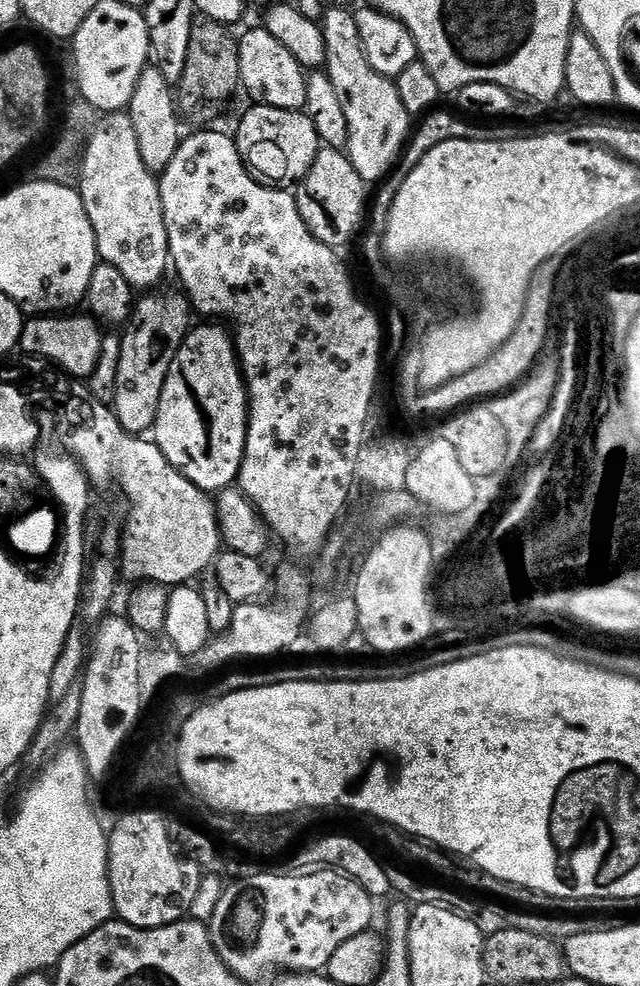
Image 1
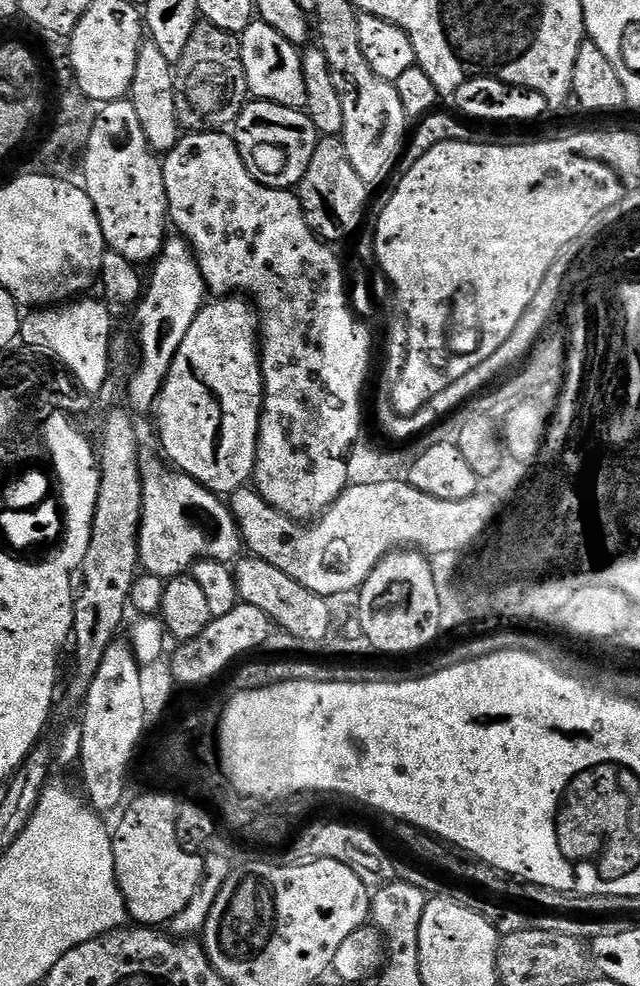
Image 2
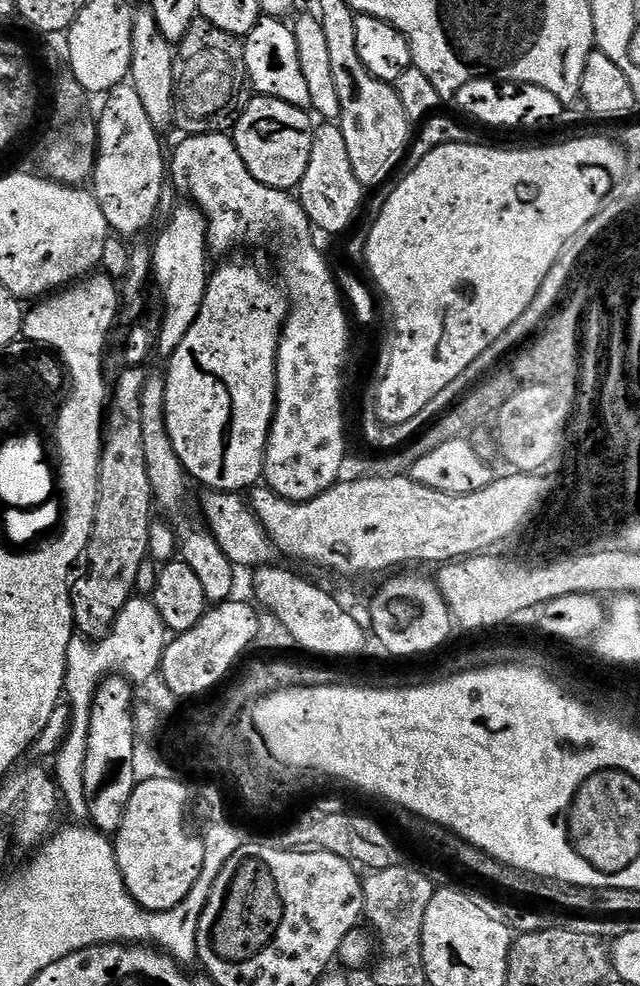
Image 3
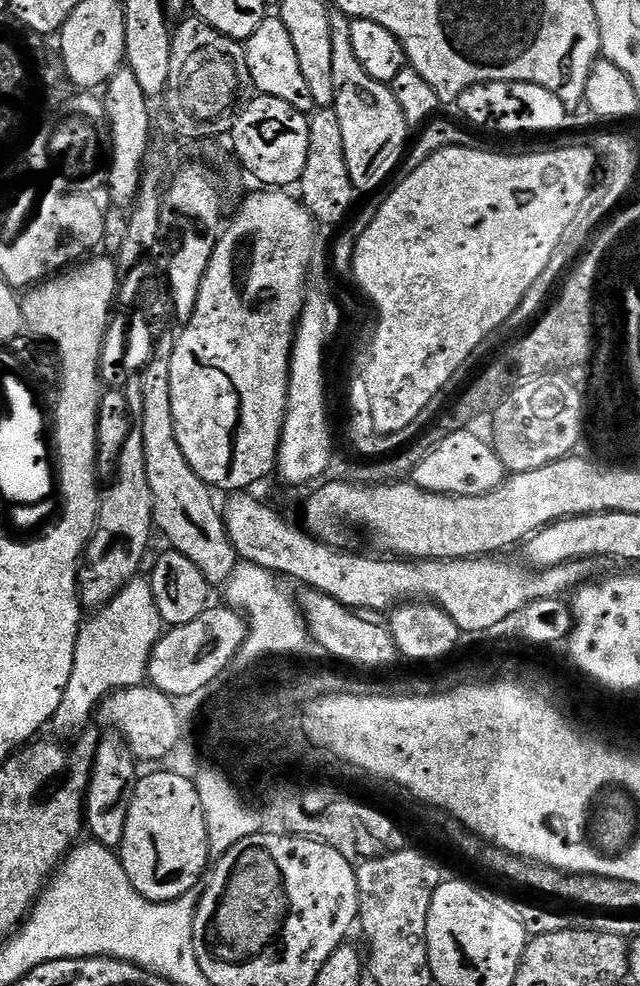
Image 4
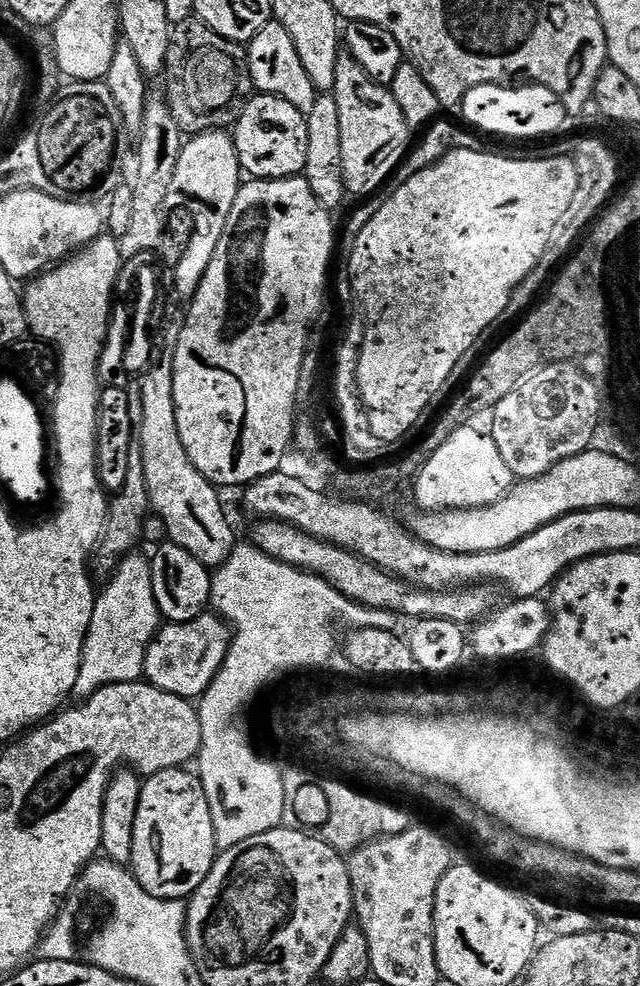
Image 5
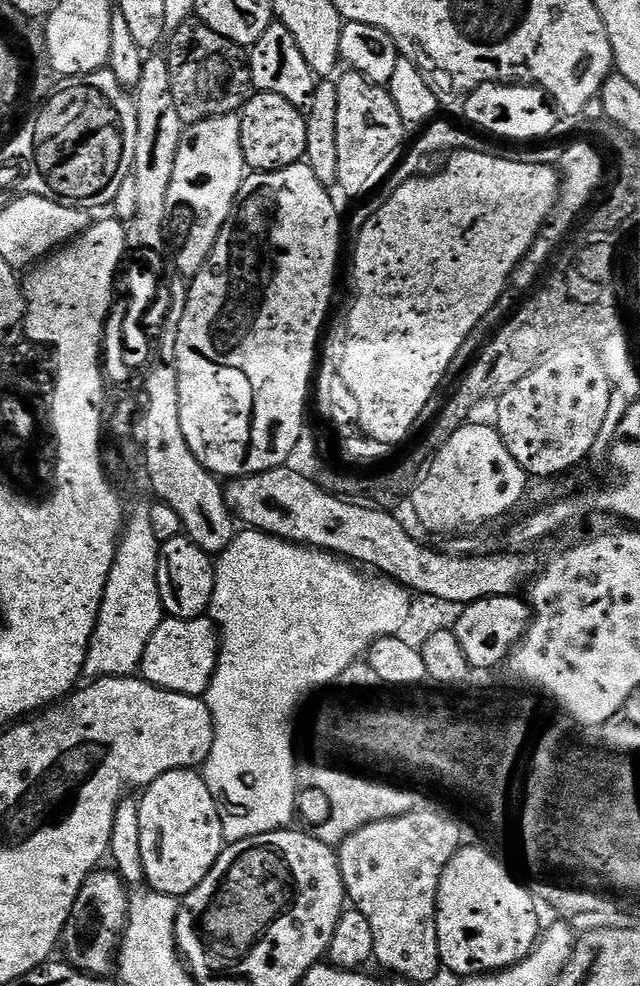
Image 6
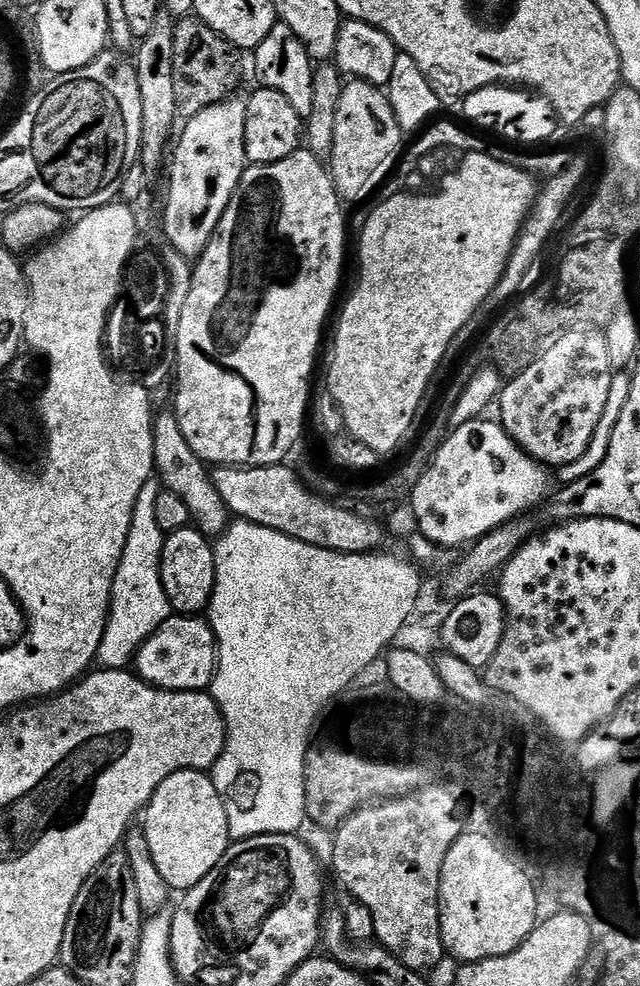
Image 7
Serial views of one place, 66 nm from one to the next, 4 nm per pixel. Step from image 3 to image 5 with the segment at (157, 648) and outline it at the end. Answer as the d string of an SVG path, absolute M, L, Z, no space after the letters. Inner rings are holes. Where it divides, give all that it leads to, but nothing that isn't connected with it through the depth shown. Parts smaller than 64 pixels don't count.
M131 552L124 557L105 583L106 588L102 588L96 597L94 615L91 618L90 629L87 630L86 642L83 644L82 662L79 664L78 679L75 682L75 699L88 699L106 685L135 683L145 673L144 662L148 647L162 626L162 617L157 599L154 598L151 561L147 555L142 556L138 553Z

